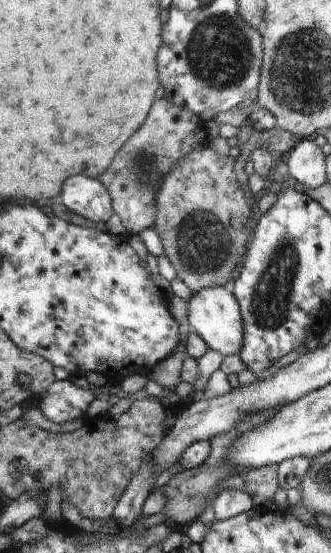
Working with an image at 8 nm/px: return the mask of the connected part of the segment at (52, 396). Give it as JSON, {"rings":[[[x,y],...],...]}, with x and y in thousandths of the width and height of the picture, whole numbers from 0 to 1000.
{"rings":[[[199,685],[163,691],[109,732],[145,759],[187,767],[242,756],[278,723],[284,712],[272,703],[236,702]]]}

